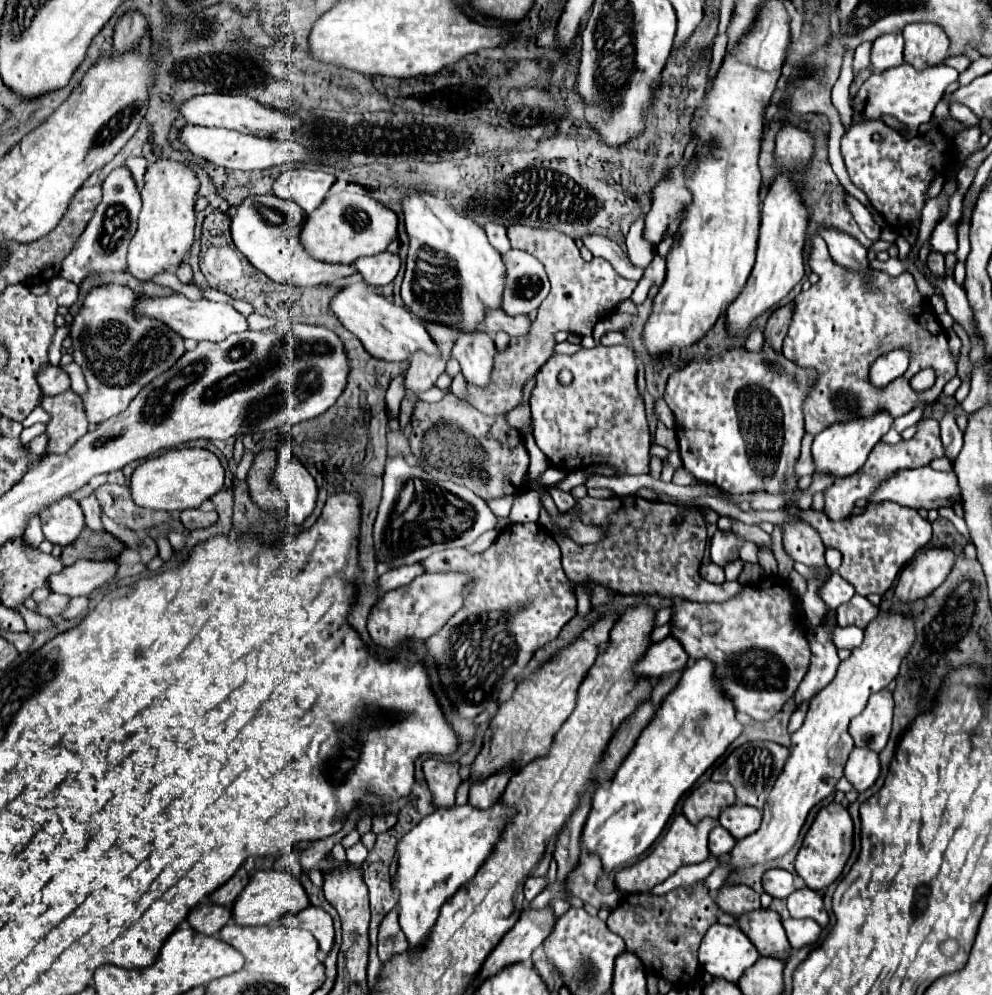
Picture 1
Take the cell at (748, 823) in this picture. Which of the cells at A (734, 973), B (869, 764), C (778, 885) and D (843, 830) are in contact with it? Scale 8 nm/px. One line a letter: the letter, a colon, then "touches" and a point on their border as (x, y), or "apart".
A: apart
B: apart
C: apart
D: apart

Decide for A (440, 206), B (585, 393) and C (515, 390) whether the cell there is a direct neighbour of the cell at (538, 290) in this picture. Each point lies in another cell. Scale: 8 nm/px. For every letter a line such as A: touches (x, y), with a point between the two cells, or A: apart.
A: touches (506, 280)
B: apart
C: touches (544, 270)

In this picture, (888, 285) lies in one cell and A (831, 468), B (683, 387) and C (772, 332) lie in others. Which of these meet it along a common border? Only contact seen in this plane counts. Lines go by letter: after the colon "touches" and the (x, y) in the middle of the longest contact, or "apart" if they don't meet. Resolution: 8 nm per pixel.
A: touches (855, 419)
B: touches (809, 388)
C: touches (787, 328)

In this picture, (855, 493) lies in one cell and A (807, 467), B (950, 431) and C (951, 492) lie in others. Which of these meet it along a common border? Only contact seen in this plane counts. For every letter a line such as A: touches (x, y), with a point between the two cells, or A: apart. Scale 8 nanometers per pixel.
A: apart
B: touches (940, 439)
C: touches (894, 473)

